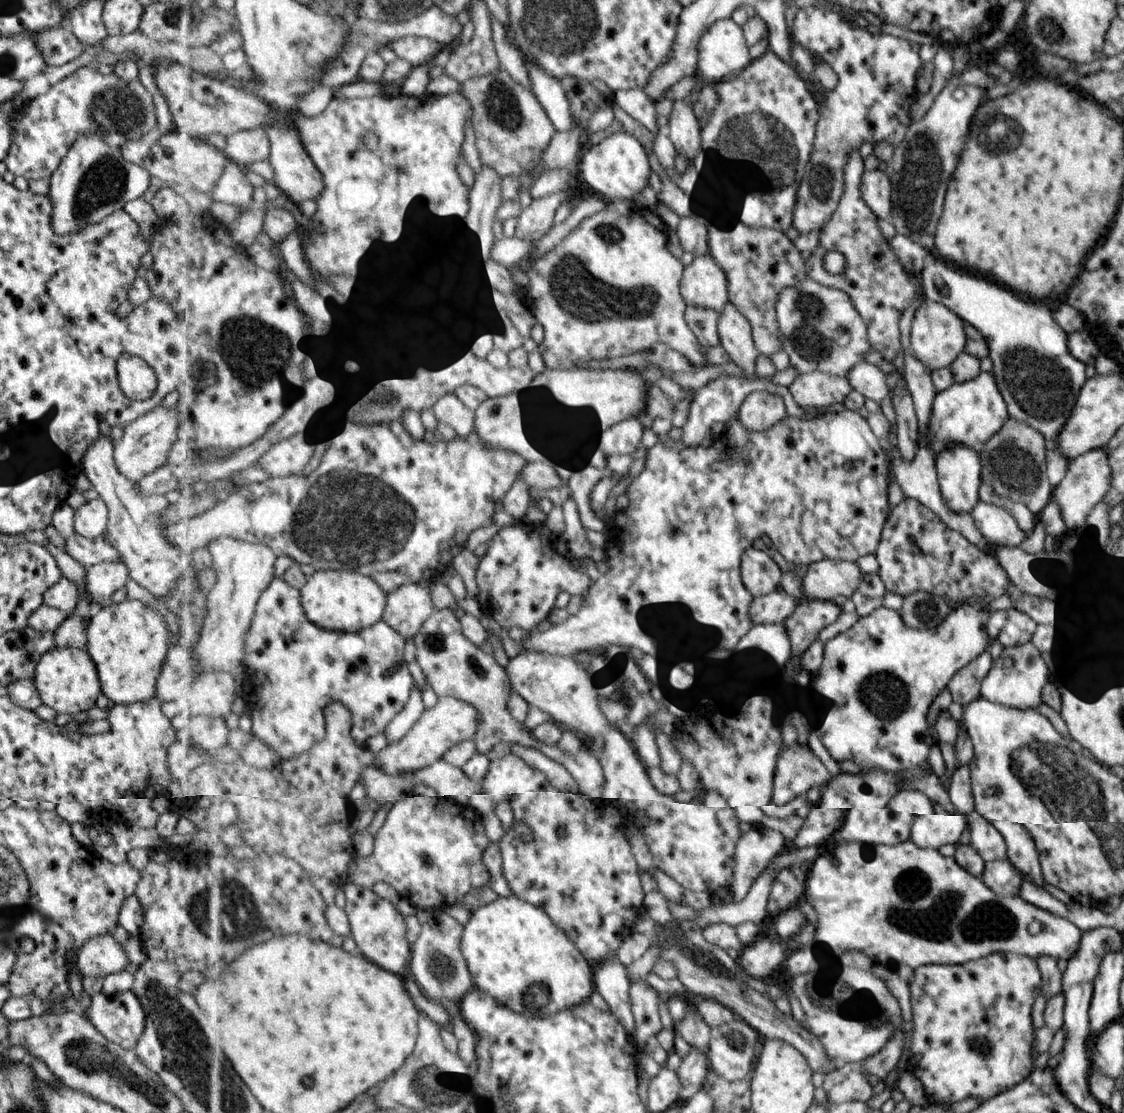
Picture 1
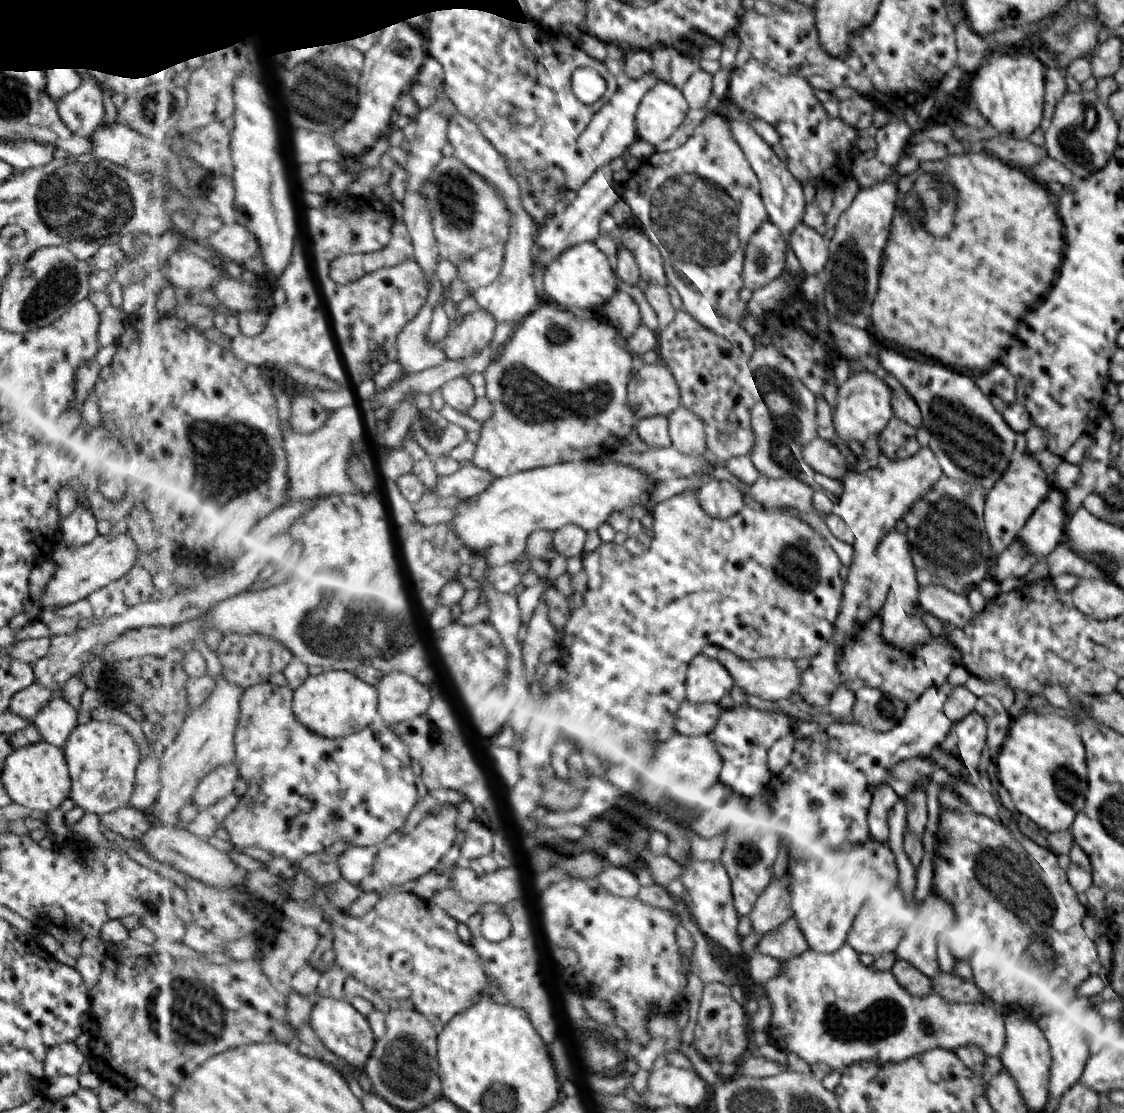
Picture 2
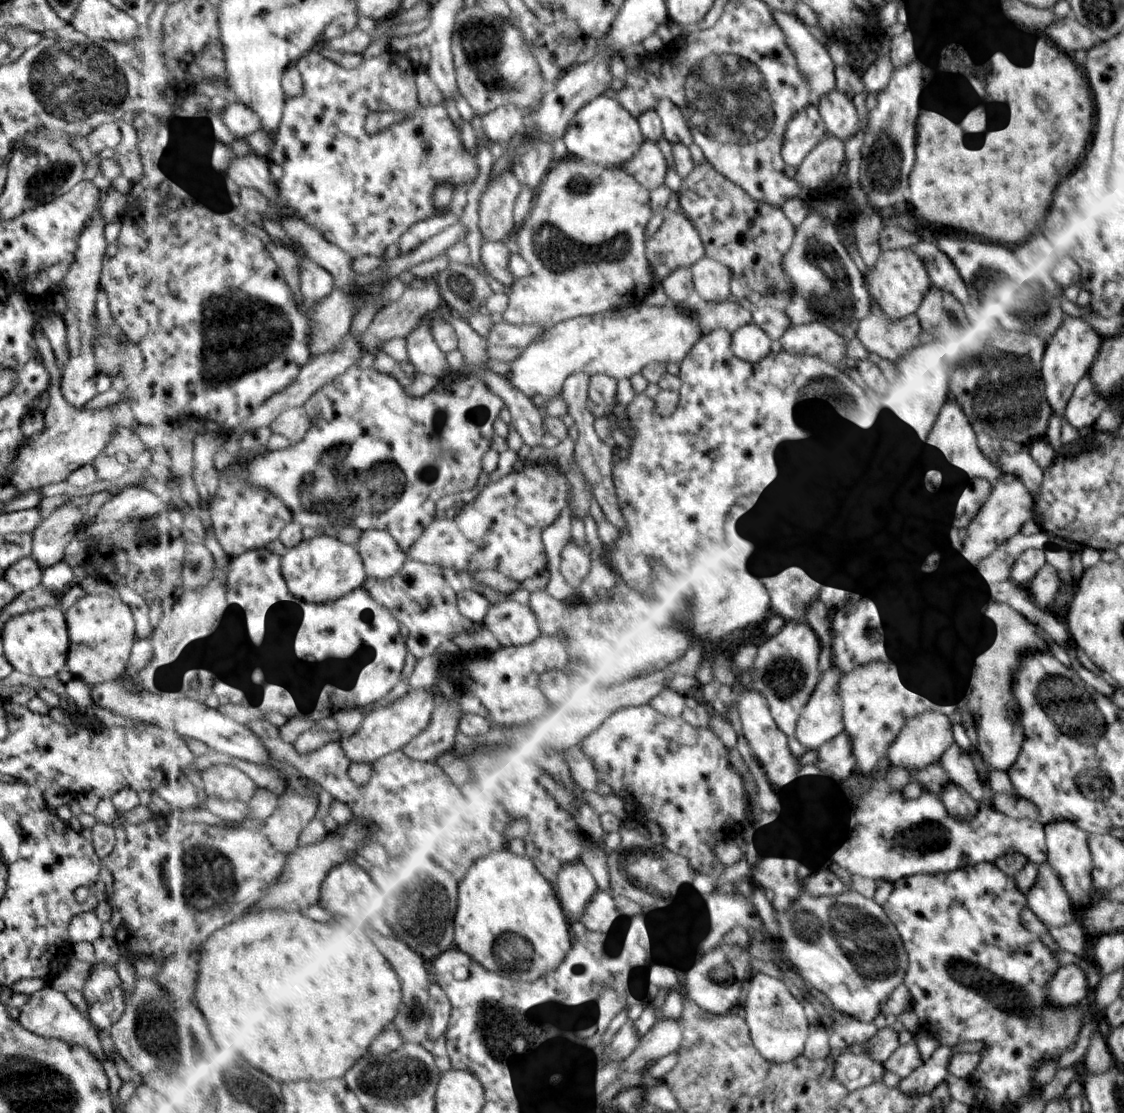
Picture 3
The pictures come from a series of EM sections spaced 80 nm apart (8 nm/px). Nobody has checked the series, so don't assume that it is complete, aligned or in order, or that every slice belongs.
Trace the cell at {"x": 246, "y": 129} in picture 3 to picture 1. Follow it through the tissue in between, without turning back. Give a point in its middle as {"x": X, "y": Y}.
{"x": 254, "y": 146}

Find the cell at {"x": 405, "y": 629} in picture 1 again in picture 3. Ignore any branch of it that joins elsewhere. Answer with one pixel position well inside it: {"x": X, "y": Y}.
{"x": 384, "y": 557}

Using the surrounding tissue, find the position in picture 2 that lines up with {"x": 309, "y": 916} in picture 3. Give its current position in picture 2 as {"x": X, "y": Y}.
{"x": 300, "y": 1054}

